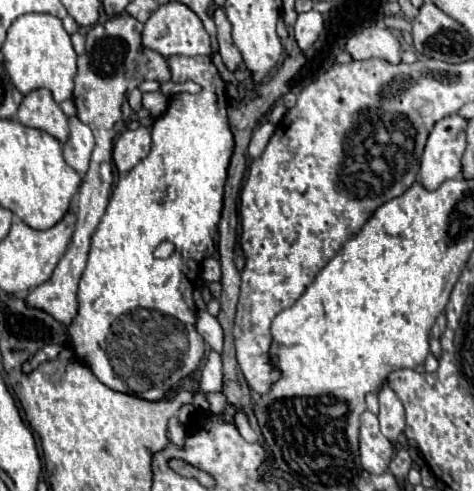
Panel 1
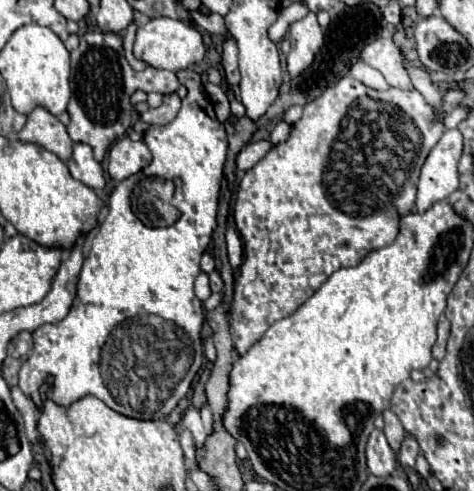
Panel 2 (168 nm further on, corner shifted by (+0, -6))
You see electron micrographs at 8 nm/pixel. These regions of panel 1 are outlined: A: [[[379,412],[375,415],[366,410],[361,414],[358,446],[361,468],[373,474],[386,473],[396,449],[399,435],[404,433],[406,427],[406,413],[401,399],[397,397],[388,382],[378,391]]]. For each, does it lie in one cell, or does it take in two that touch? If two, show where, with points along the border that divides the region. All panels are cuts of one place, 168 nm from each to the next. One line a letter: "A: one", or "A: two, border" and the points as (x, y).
A: two, border (378, 415), (377, 420), (380, 432), (394, 444)

